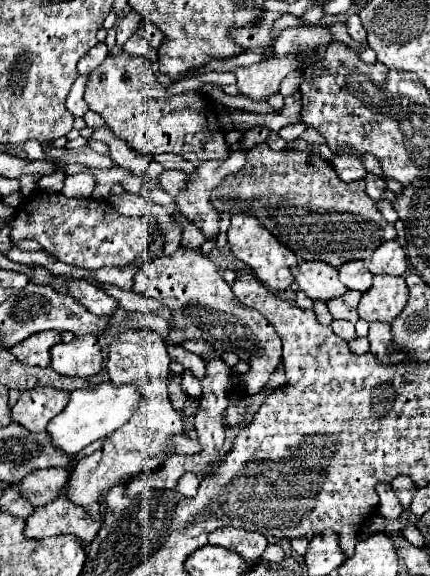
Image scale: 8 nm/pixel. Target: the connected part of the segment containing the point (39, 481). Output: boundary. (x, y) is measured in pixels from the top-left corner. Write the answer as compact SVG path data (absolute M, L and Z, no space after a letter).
M49 467L39 469L23 479L23 483L17 483L17 489L35 505L47 505L55 501L61 493L61 489L67 483L67 469L61 467Z

